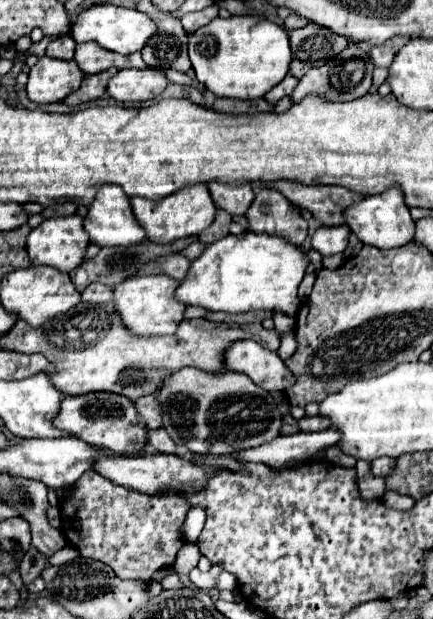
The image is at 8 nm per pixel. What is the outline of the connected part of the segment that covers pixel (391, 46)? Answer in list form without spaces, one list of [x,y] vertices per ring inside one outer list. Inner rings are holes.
[[[407,35],[393,37],[393,39],[389,39],[387,43],[383,43],[383,45],[379,45],[379,47],[373,47],[369,55],[373,57],[373,61],[375,61],[377,67],[389,67],[391,61],[393,61],[393,57],[397,55],[397,51],[399,51],[409,39],[411,39],[411,37],[407,37]]]

